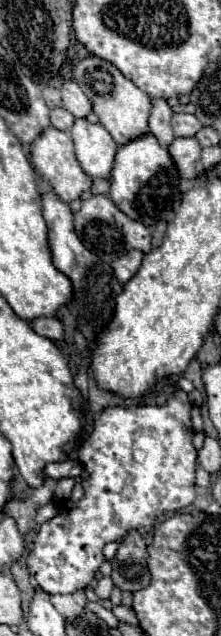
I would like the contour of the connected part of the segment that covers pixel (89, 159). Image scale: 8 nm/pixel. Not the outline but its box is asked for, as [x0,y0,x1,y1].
[71,120,117,180]

